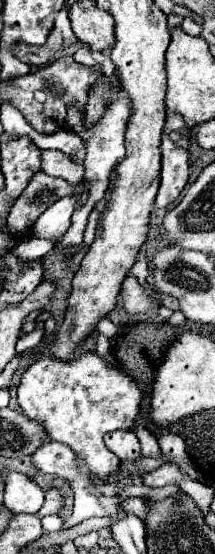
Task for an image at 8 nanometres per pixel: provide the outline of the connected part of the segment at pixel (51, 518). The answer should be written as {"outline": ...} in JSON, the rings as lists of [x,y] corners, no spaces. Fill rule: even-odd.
{"outline":[[[47,515],[41,519],[44,531],[57,531],[62,528],[63,520],[59,515]]]}

